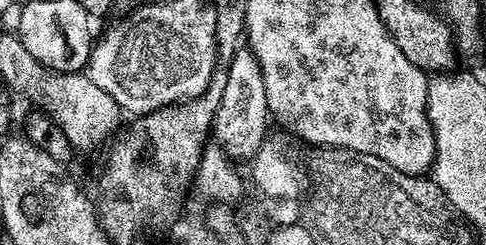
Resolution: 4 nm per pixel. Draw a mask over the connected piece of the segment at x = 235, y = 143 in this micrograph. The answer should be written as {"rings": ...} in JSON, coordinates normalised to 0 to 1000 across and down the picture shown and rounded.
{"rings":[[[494,188],[469,273],[469,314],[455,420],[436,514],[440,571],[473,616],[506,641],[523,637],[547,571],[549,502],[558,465],[549,437],[547,355],[539,278],[510,188]]]}

